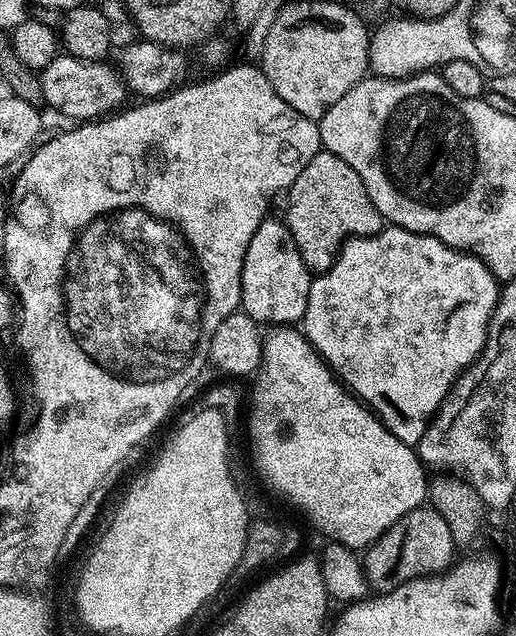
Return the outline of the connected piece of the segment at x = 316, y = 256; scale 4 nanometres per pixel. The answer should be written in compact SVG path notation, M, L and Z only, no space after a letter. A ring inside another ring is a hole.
M320 151L303 166L303 174L295 178L295 182L288 189L290 194L290 208L283 213L283 221L295 240L299 254L303 262L313 274L320 274L333 265L337 260L337 254L341 251L342 244L354 236L374 236L383 227L383 221L375 202L371 202L371 194L367 194L367 186L363 186L363 178L343 162L335 154L327 151Z

